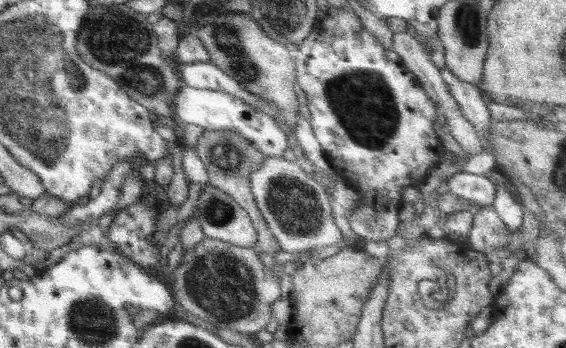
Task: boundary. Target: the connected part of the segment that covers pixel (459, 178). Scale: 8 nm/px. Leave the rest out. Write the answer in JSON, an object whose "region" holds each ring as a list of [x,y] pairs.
{"region":[[[469,172],[454,173],[448,178],[448,193],[456,194],[475,204],[475,209],[494,202],[497,188],[485,175]]]}

